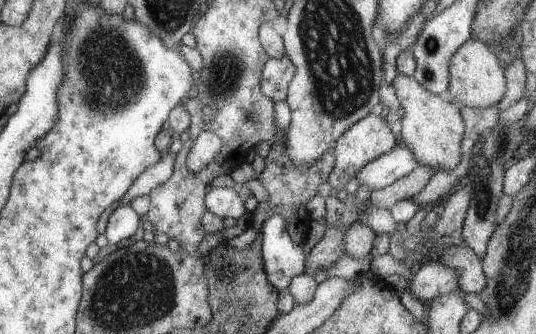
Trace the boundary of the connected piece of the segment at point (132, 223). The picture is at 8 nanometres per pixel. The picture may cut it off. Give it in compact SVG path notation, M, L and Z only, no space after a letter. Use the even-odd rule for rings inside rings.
M120 205L112 209L107 217L103 235L108 244L116 244L134 235L136 229L138 229L138 223L140 223L140 217L136 215L130 205Z

